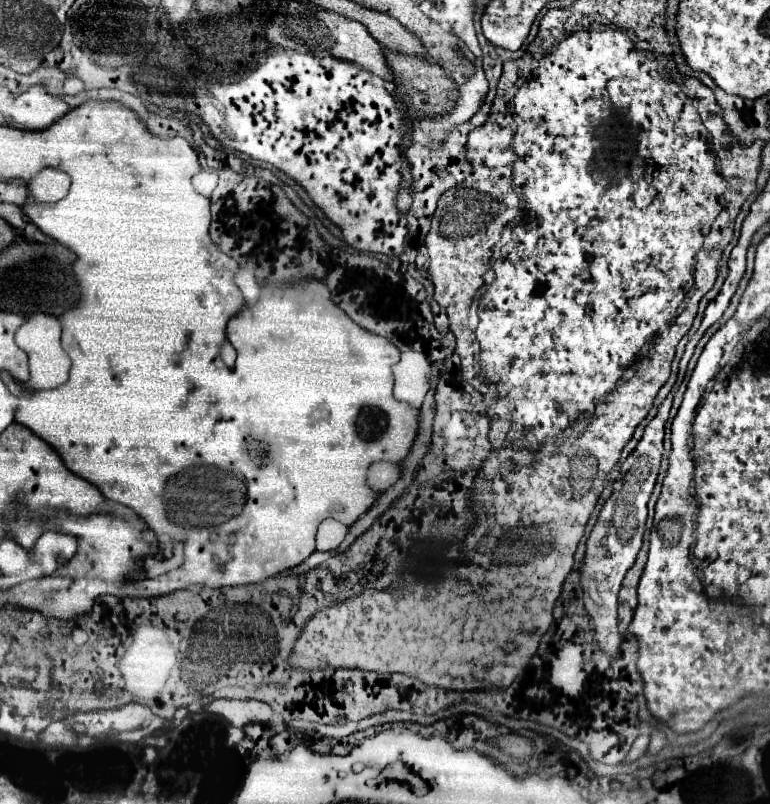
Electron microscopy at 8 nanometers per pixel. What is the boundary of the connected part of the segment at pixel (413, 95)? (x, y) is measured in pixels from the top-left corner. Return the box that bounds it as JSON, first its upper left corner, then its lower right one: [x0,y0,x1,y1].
[386,51,456,117]

